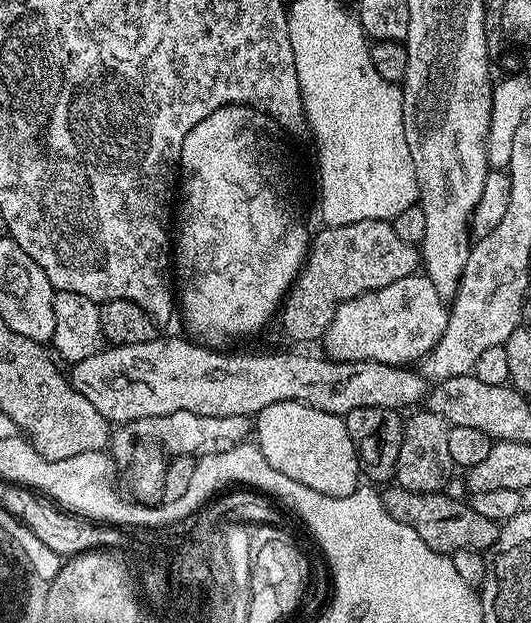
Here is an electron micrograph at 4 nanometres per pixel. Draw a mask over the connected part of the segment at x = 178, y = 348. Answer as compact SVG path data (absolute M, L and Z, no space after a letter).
M158 337L146 343L106 346L91 357L72 364L68 368L67 378L113 425L184 410L206 417L230 417L236 414L256 417L267 405L275 405L275 401L299 401L303 405L323 409L323 413L335 413L344 417L351 413L351 409L368 407L382 407L392 411L402 409L401 407L413 409L427 394L425 376L406 366L375 361L338 363L328 357L320 358L316 359L313 355L224 355L221 351L188 343L185 339Z

